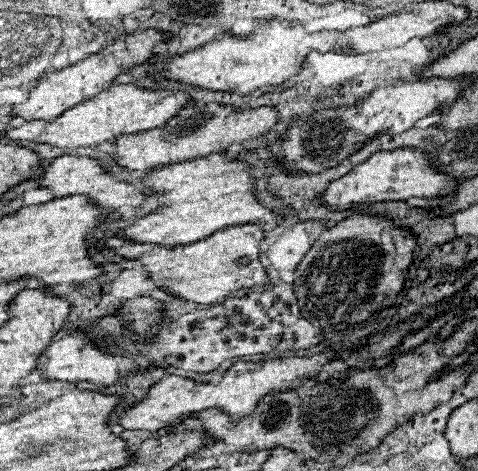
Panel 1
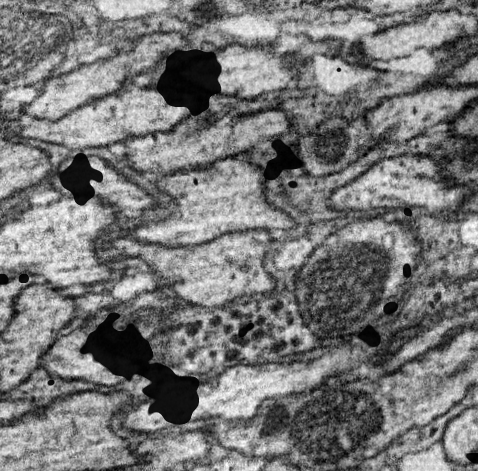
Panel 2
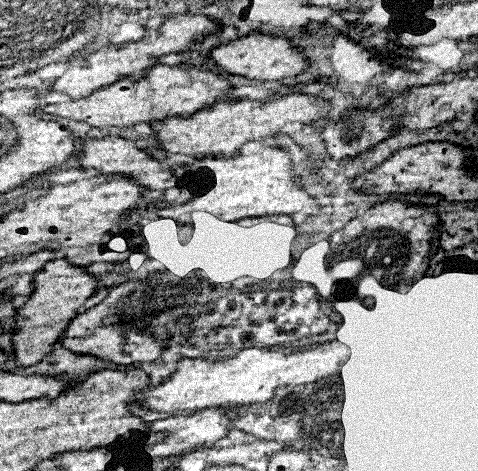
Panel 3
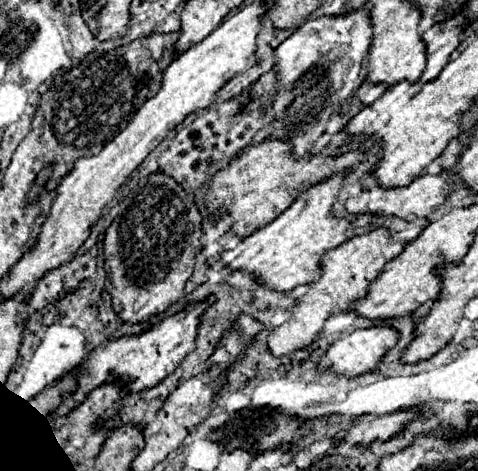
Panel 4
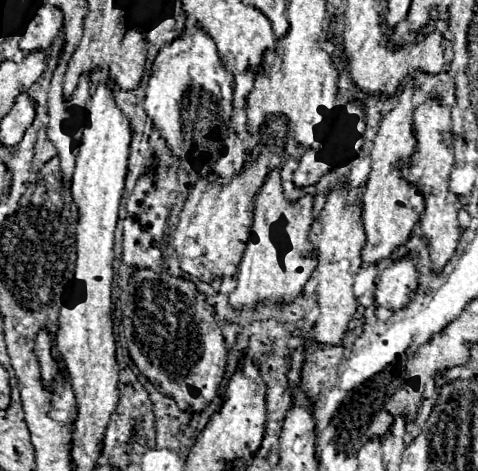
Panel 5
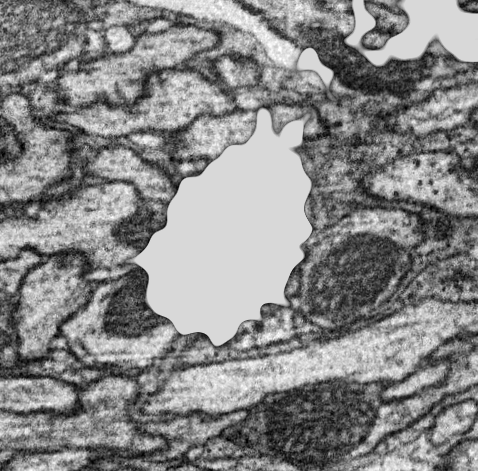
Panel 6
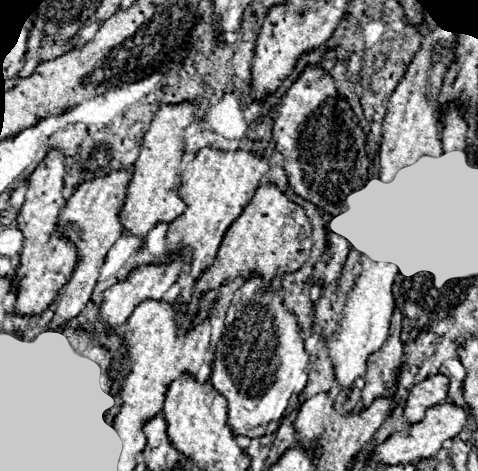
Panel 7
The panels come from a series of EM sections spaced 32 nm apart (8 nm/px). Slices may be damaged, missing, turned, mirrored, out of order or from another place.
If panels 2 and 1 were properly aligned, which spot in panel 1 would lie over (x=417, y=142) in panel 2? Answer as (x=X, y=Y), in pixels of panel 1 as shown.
(x=412, y=133)

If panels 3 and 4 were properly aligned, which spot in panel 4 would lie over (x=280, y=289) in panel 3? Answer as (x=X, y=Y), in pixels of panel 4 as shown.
(x=215, y=170)

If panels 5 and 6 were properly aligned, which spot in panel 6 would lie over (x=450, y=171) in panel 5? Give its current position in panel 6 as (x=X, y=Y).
(x=113, y=54)

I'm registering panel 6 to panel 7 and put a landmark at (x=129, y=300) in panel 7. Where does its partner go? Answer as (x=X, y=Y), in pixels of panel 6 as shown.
(x=129, y=171)

